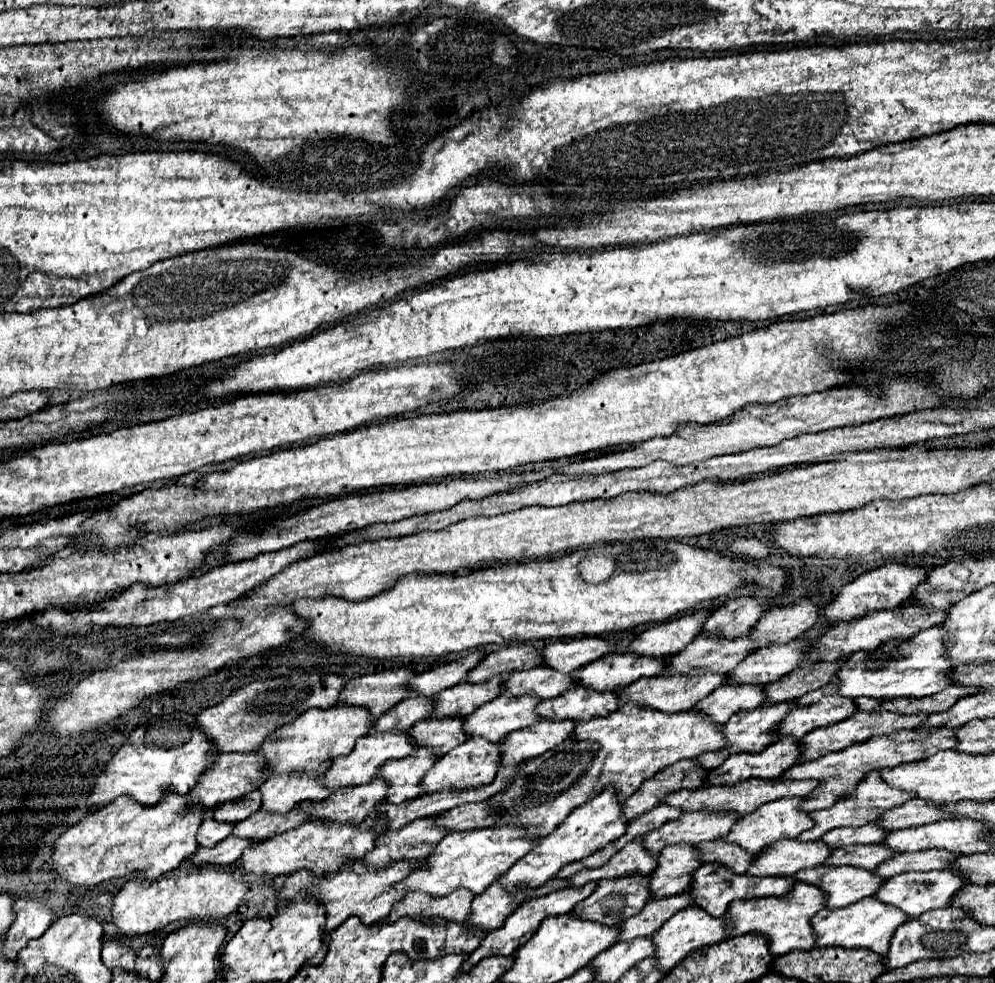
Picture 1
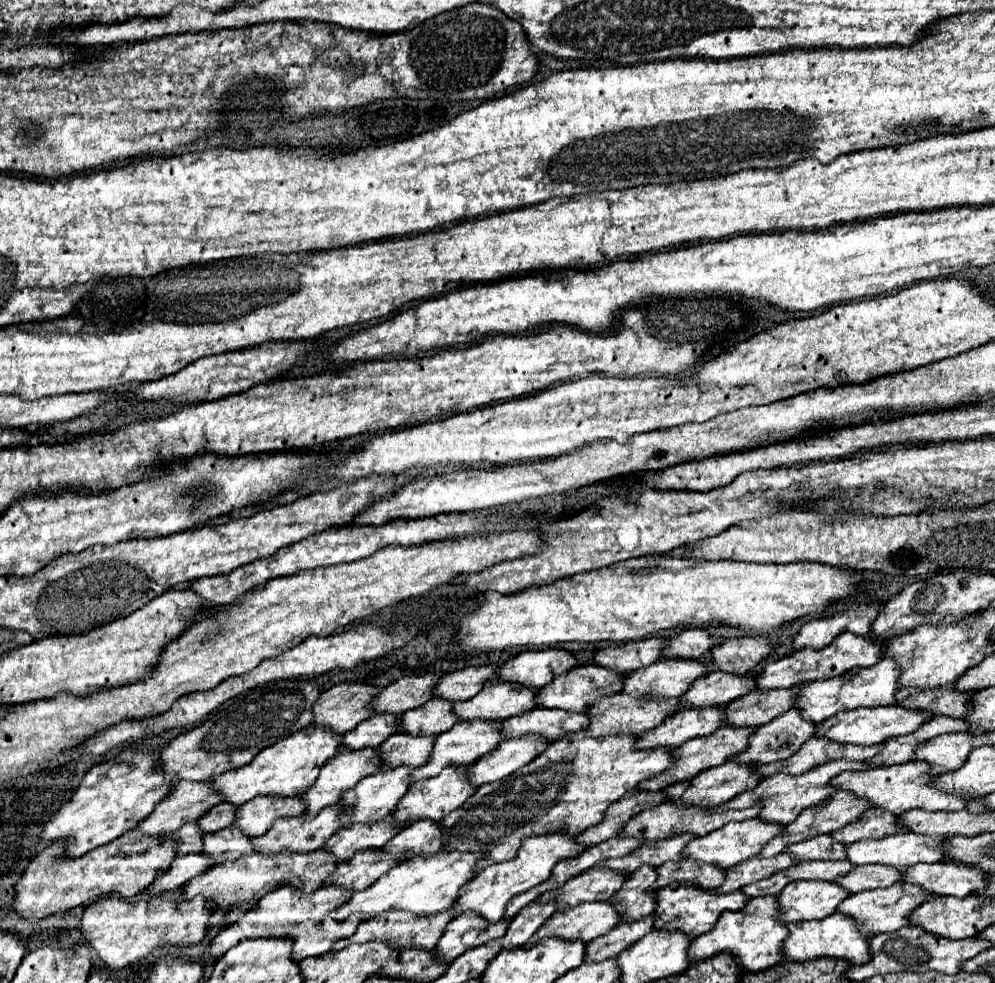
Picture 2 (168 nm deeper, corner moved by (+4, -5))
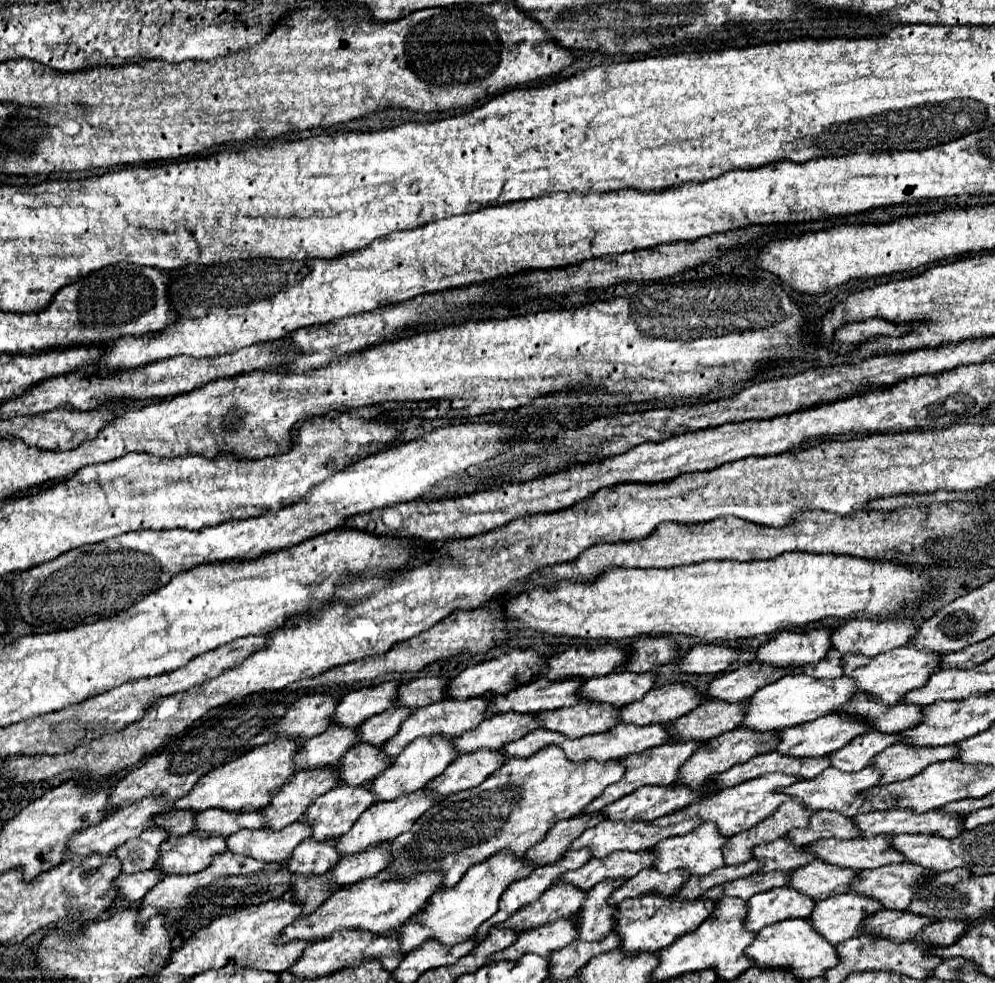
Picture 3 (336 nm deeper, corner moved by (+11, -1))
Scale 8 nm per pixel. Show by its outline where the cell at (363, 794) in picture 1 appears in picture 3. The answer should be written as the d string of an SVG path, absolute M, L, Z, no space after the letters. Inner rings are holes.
M296 822L282 830L238 830L236 834L226 838L228 850L234 854L250 856L262 862L286 862L294 848L312 834L312 826L308 822Z

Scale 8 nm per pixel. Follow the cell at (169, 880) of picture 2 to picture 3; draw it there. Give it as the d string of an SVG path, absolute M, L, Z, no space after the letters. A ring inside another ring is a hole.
M158 868L134 872L134 874L122 874L116 880L118 896L128 898L128 900L142 900L146 896L146 892L150 888L154 888L162 878L164 878L164 872Z

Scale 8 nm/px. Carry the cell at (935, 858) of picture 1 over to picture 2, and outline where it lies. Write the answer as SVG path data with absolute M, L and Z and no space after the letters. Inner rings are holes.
M867 864L867 866L855 866L851 872L843 874L843 878L837 878L835 882L839 886L845 886L847 892L857 894L863 890L873 890L873 888L887 888L901 878L901 870L895 870L891 866L881 866L881 864Z

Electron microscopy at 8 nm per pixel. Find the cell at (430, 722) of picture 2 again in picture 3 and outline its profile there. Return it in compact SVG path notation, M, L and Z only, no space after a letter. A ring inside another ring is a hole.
M390 708L390 710L386 710L386 712L378 714L378 716L372 716L370 720L366 720L366 722L358 728L358 730L362 732L362 734L360 734L360 740L362 740L362 742L376 742L376 746L382 746L386 740L390 740L392 736L398 734L402 722L404 722L404 720L408 718L408 714L412 714L412 712L414 712L412 708Z

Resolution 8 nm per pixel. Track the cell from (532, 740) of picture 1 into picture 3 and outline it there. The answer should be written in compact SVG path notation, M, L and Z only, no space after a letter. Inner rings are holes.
M476 750L472 754L462 754L426 786L442 796L462 792L484 782L484 778L488 778L488 774L492 774L504 762L502 750Z

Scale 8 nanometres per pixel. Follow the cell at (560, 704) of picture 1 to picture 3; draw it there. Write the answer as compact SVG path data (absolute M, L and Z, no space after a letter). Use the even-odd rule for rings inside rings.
M516 712L496 714L492 718L486 718L476 728L458 736L454 744L462 754L474 752L478 748L498 750L498 748L504 748L508 742L514 742L538 728L542 728L542 722L538 720L538 716L516 714Z

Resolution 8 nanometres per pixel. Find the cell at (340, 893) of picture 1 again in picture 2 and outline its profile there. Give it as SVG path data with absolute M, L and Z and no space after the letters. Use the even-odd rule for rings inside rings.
M281 886L275 892L263 896L257 904L257 908L245 912L235 924L227 926L221 930L207 946L207 954L215 960L219 960L229 948L233 948L239 940L245 938L289 938L293 940L293 950L291 950L291 960L301 962L303 958L309 956L323 956L325 952L331 950L331 946L347 938L355 932L355 928L361 922L359 914L353 914L353 918L347 918L345 922L335 922L329 916L329 912L337 910L349 900L349 892L341 890L339 886L321 886L319 890L311 894L299 894L299 890L293 890L293 886Z

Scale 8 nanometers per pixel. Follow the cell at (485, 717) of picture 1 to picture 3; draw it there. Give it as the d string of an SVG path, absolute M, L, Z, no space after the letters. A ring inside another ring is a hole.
M434 734L434 736L416 738L400 752L400 756L396 756L396 762L392 762L392 766L388 770L384 770L384 774L380 774L380 778L372 780L372 792L376 794L378 802L380 800L394 800L396 796L410 794L418 788L424 788L432 778L442 774L446 770L446 766L452 764L458 756L460 756L460 752L456 750L452 736Z

